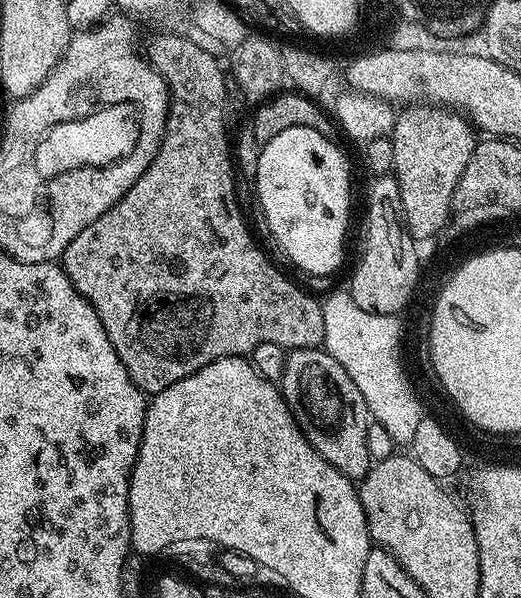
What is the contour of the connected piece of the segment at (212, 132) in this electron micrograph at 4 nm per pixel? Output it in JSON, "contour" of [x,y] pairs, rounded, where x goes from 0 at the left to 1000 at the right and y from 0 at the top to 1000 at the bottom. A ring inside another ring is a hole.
{"contour":[[[321,55],[328,59],[298,59],[278,72],[278,97],[305,127],[321,137],[321,151],[328,156],[328,181],[321,184],[321,207],[313,234],[305,244],[301,263],[263,296],[255,316],[225,336],[186,370],[163,376],[140,403],[123,416],[117,428],[121,455],[140,470],[148,490],[163,497],[179,510],[186,530],[194,530],[194,543],[202,543],[202,557],[225,590],[225,597],[240,610],[248,630],[265,644],[269,654],[284,662],[299,661],[317,652],[324,644],[347,637],[347,630],[363,630],[363,624],[378,624],[393,610],[401,610],[418,600],[430,600],[436,594],[480,595],[501,570],[524,570],[524,577],[539,577],[553,584],[568,580],[610,580],[624,564],[624,530],[620,528],[620,508],[603,492],[591,490],[574,478],[564,465],[549,467],[524,441],[512,435],[512,426],[489,408],[486,395],[474,388],[474,373],[466,368],[466,353],[451,334],[451,299],[455,286],[447,278],[447,246],[436,239],[436,206],[428,201],[428,191],[436,186],[436,139],[432,119],[420,114],[415,94],[407,87],[386,82],[367,65],[342,55]]]}

